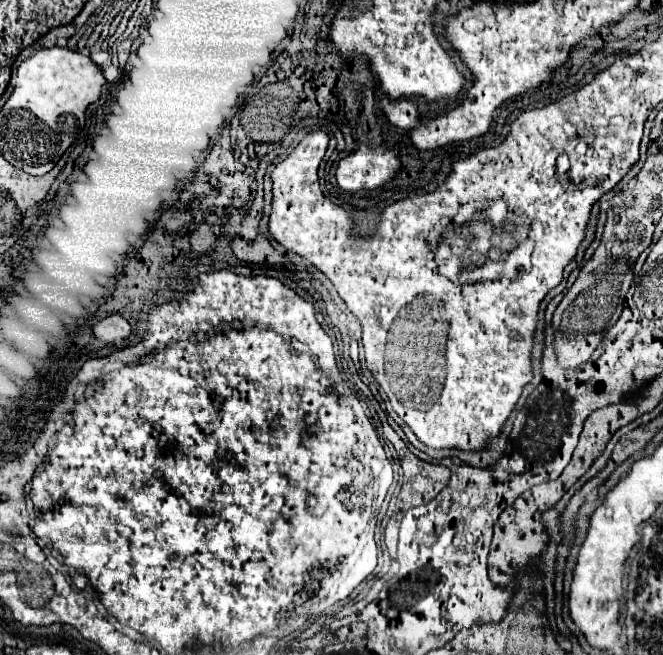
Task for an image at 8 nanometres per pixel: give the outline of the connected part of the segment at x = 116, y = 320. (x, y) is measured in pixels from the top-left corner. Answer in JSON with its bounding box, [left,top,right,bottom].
[92,314,130,342]

